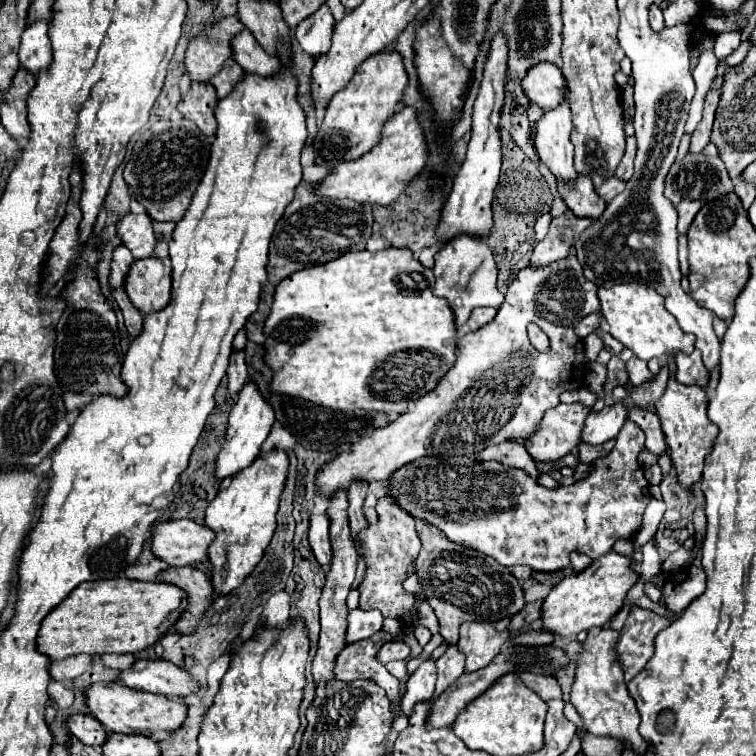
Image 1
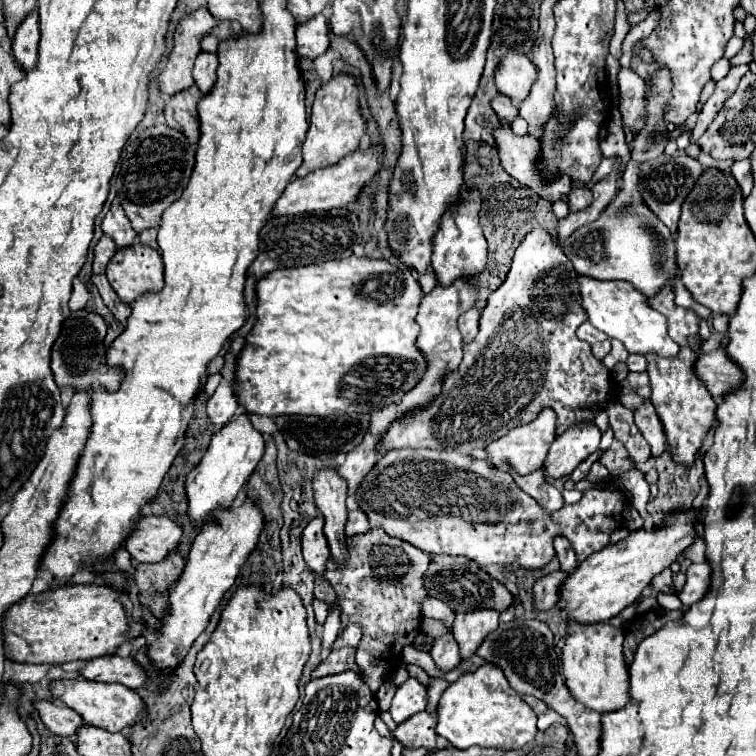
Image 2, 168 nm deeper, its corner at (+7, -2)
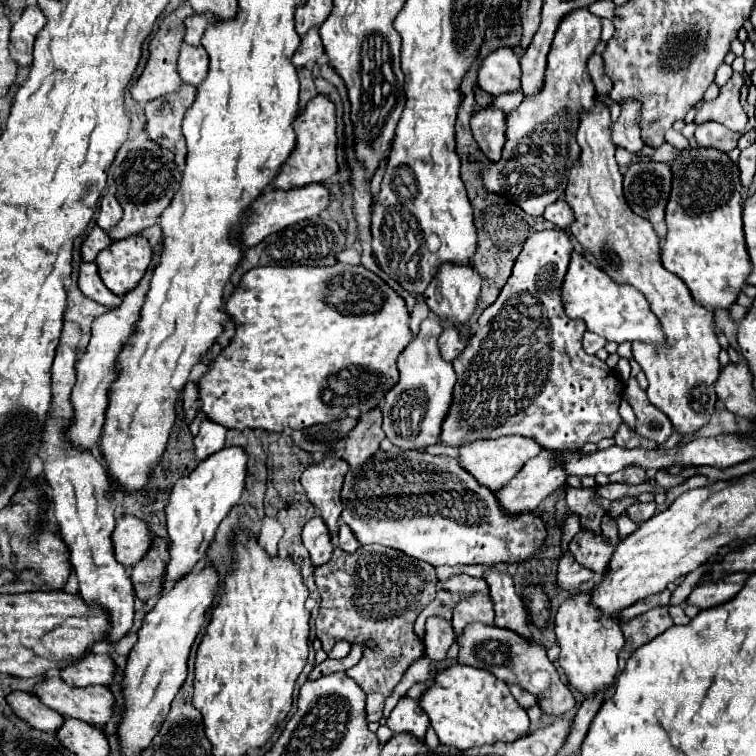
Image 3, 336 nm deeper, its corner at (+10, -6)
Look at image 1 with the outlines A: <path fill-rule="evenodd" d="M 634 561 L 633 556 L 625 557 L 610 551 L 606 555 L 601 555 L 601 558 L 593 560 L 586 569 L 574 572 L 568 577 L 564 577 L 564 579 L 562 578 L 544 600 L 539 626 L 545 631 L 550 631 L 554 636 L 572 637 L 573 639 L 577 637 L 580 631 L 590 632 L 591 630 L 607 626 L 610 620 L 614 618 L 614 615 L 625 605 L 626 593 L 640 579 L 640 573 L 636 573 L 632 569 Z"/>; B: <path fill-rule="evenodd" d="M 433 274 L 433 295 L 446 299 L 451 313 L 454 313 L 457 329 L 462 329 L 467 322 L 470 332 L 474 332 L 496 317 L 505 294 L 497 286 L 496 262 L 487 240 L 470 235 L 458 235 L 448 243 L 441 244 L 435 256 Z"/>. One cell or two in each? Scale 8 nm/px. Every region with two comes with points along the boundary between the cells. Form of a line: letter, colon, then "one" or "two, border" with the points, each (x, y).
A: one
B: two, border (496, 309), (492, 306), (477, 307), (471, 312), (467, 322)

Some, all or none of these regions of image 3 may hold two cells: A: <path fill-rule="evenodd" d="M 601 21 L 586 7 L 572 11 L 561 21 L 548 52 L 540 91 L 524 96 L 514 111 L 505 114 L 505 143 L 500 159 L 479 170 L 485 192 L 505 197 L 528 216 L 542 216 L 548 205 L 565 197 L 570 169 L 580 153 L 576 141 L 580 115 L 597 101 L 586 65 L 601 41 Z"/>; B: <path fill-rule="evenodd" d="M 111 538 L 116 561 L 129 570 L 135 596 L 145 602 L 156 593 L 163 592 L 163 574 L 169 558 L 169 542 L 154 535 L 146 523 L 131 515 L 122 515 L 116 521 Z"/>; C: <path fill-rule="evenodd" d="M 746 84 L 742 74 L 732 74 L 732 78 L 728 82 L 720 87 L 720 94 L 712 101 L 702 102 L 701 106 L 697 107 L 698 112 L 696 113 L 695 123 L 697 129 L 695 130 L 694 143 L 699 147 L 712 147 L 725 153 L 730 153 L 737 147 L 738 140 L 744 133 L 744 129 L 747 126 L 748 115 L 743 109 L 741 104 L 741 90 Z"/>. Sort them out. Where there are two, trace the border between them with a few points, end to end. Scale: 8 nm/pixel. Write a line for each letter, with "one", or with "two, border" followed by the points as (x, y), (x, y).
A: one
B: two, border (152, 533), (147, 550), (128, 568)
C: two, border (697, 125), (706, 120), (715, 120), (725, 127), (742, 133)

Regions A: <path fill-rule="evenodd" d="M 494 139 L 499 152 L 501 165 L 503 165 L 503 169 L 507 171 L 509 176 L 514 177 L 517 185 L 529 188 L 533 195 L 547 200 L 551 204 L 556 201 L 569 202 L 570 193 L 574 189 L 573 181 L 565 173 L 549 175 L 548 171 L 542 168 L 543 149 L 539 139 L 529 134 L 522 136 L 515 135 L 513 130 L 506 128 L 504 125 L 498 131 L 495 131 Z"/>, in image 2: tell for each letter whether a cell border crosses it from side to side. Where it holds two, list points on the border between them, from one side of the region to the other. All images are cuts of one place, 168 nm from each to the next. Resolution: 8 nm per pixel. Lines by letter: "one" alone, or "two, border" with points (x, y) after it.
A: one

